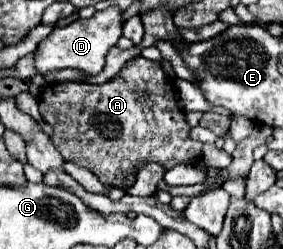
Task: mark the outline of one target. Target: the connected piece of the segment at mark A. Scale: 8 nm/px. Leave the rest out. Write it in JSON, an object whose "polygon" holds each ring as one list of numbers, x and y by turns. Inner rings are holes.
{"polygon":[[142,56,130,60,120,74,100,86,60,82,46,86,38,98,40,114,54,126,52,142,64,160,88,168,104,186,128,190,136,182,136,170,156,162,164,170,176,164,194,164,202,158,202,142,190,138,186,114,178,108,176,88,158,62]]}

